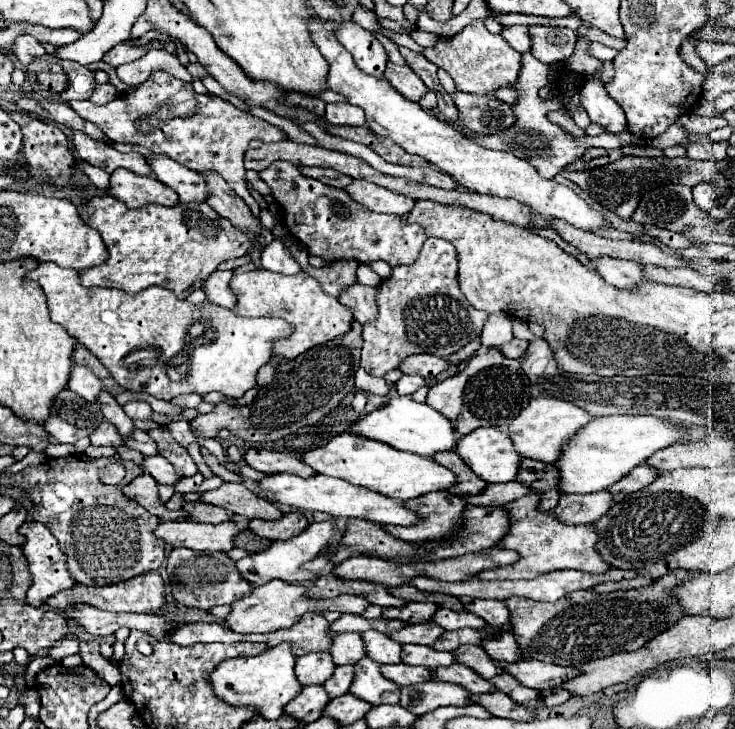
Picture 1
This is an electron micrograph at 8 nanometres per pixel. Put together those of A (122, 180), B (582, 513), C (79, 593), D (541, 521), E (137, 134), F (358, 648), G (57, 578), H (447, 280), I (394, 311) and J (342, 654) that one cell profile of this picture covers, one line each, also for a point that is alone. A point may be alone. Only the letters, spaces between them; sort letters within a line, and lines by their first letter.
A
B
C
D
E
F J
G
H I

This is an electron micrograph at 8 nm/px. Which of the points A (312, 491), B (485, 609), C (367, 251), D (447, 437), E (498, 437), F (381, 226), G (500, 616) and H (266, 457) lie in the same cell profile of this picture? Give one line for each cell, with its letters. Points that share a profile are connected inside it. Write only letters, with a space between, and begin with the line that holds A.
A
B G
C F
D
E
H

